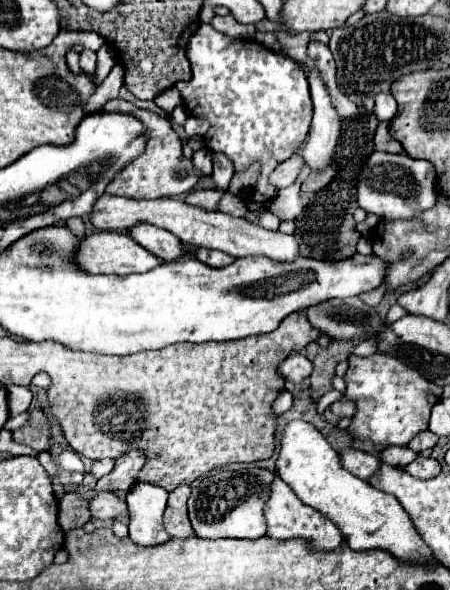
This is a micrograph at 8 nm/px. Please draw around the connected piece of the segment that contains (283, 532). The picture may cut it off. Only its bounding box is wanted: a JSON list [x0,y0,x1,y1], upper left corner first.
[265,476,343,552]

